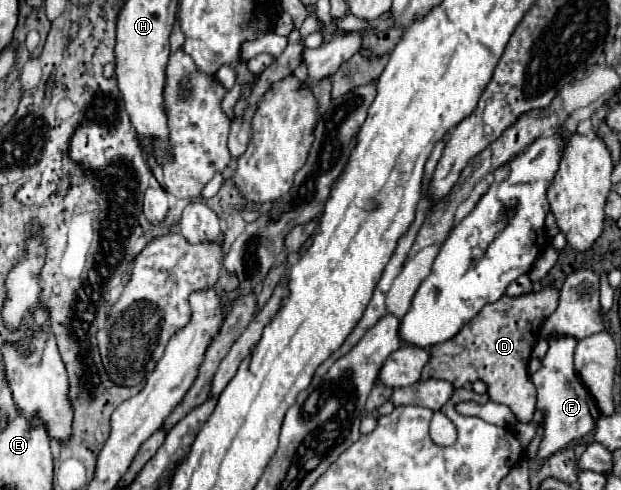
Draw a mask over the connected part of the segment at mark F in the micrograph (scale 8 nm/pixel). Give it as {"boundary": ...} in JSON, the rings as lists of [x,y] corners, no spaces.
{"boundary":[[[551,334],[547,338],[549,350],[543,358],[543,366],[539,372],[531,374],[531,382],[537,388],[537,410],[543,418],[543,438],[537,450],[537,456],[531,460],[529,470],[533,472],[543,460],[547,460],[557,450],[565,448],[569,442],[583,438],[595,428],[595,422],[599,418],[599,408],[589,394],[589,390],[579,380],[575,368],[573,368],[573,352],[577,346],[577,340],[567,334]]]}

